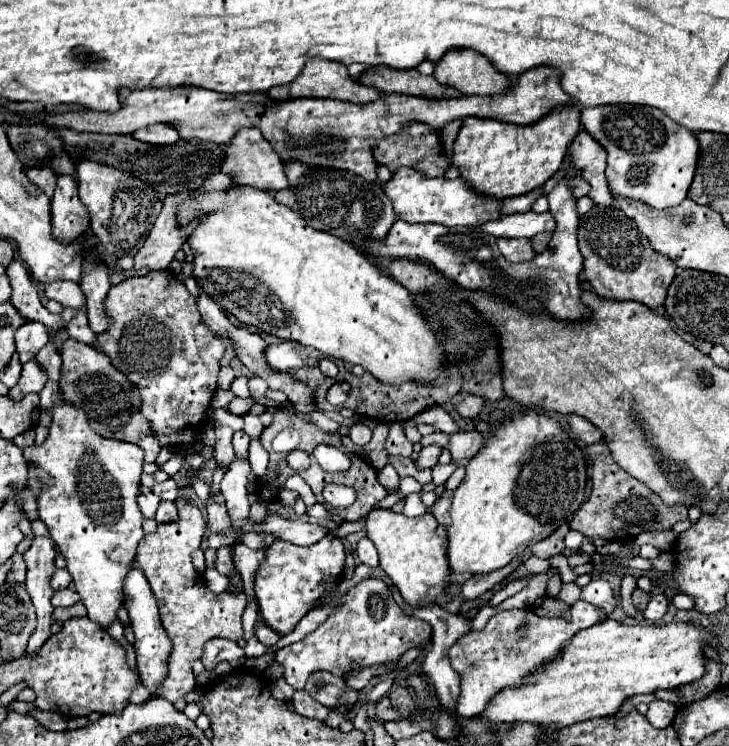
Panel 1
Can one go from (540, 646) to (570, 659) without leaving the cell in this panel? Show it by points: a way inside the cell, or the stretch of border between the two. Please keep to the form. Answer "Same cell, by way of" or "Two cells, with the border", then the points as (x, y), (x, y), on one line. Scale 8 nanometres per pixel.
Two cells, with the border (525, 683), (538, 667), (548, 663), (549, 660), (556, 659), (560, 651), (573, 639), (573, 636), (577, 635), (577, 632), (593, 627)

